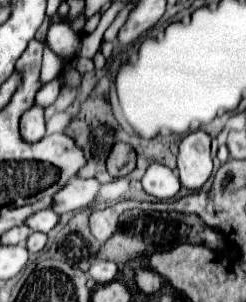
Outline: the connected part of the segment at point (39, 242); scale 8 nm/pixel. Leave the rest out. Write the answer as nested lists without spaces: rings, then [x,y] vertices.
[[[33,232],[27,240],[29,252],[41,252],[45,246],[47,246],[47,234],[43,234],[43,232]]]

